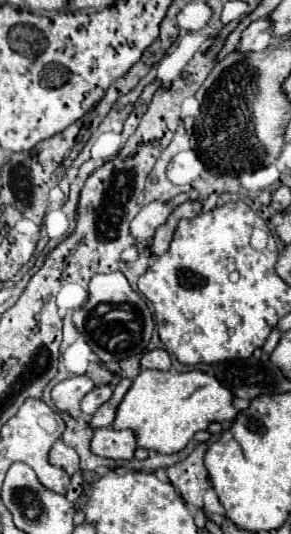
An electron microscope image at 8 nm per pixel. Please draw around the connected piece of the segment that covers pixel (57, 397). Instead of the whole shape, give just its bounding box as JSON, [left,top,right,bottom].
[51,375,93,417]

